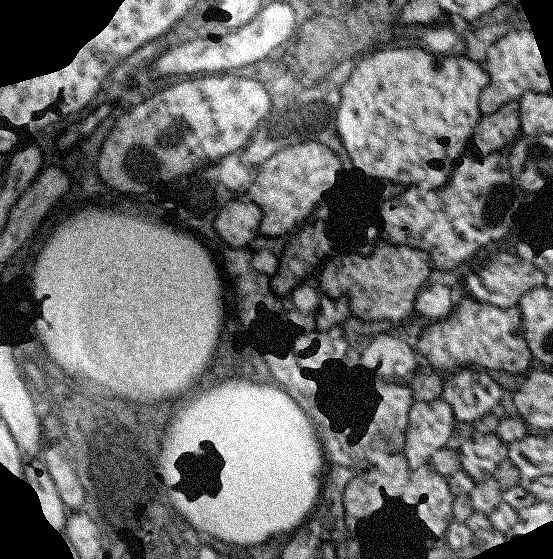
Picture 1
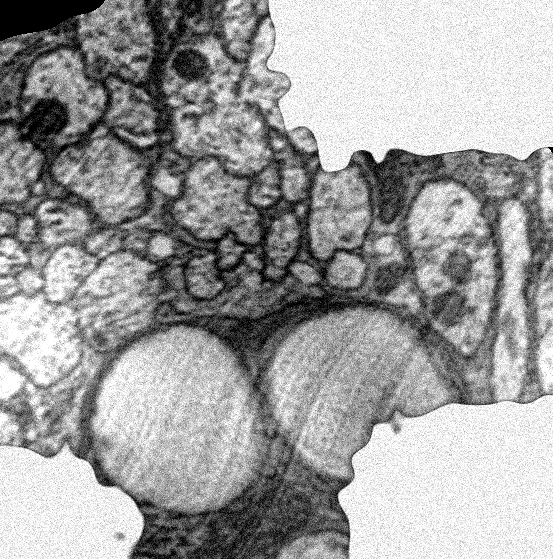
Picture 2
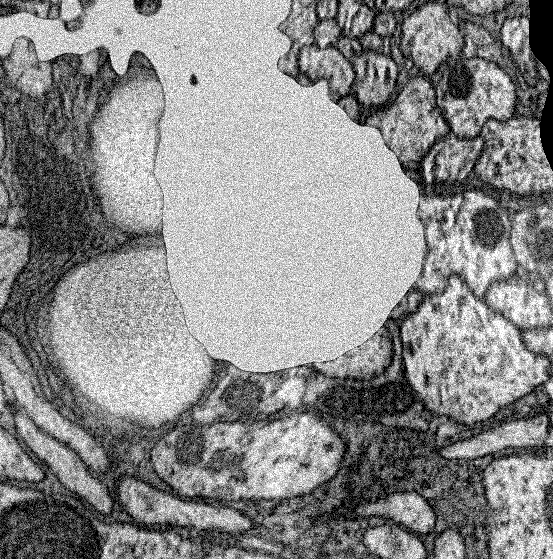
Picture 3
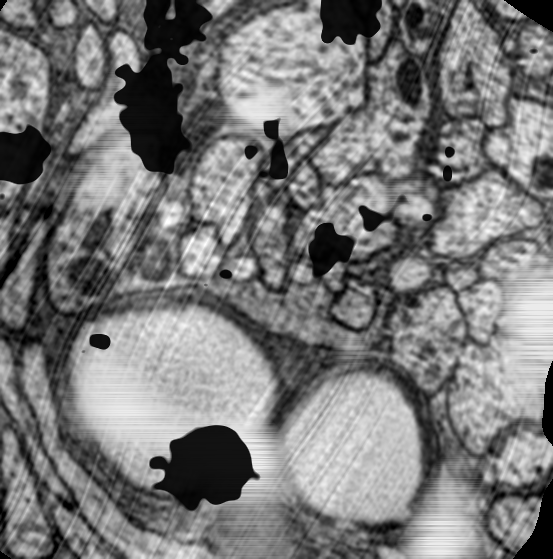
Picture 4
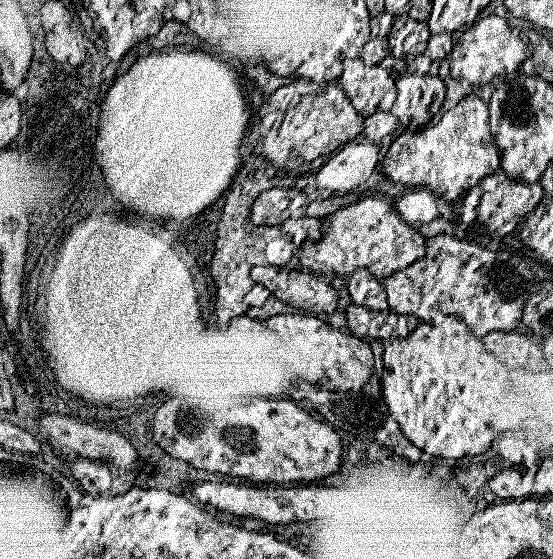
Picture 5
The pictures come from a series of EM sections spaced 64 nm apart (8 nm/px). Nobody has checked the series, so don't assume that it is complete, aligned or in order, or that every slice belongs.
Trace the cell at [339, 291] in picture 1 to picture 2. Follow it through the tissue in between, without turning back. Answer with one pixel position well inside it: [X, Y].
[216, 205]

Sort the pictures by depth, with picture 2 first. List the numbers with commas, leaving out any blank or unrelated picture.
2, 3, 4, 1, 5

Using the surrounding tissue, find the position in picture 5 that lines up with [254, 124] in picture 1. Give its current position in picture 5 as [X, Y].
[312, 421]

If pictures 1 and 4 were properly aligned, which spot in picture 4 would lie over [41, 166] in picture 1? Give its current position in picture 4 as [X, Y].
[11, 336]

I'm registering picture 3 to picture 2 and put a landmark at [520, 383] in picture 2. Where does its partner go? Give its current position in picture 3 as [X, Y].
[122, 504]

